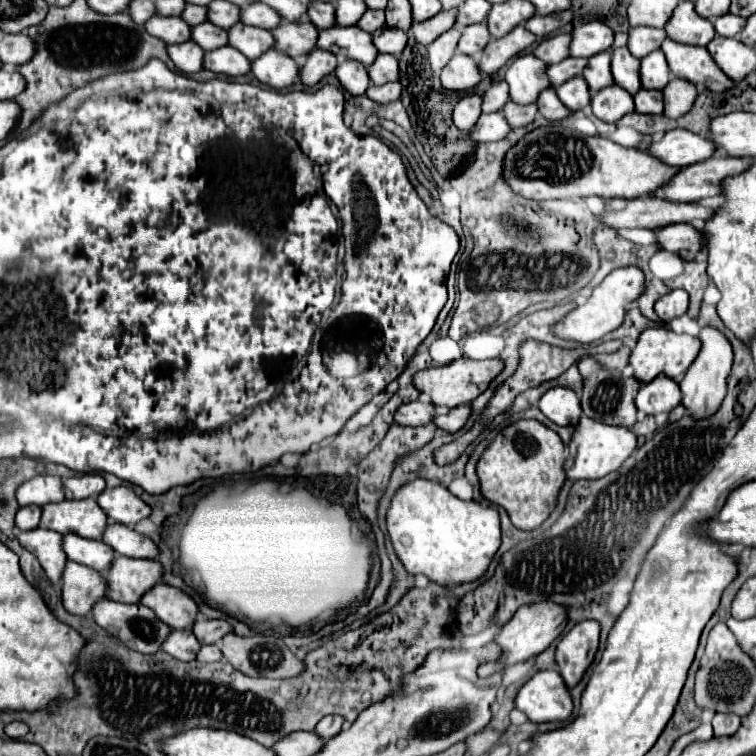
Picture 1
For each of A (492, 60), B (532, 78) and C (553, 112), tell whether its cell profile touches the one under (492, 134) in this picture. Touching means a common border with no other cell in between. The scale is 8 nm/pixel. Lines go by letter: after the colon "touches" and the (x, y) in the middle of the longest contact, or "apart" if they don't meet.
A: apart
B: apart
C: apart

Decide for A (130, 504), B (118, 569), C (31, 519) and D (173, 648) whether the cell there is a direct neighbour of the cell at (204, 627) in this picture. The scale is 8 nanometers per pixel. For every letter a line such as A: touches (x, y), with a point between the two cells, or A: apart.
A: apart
B: apart
C: apart
D: touches (196, 636)

